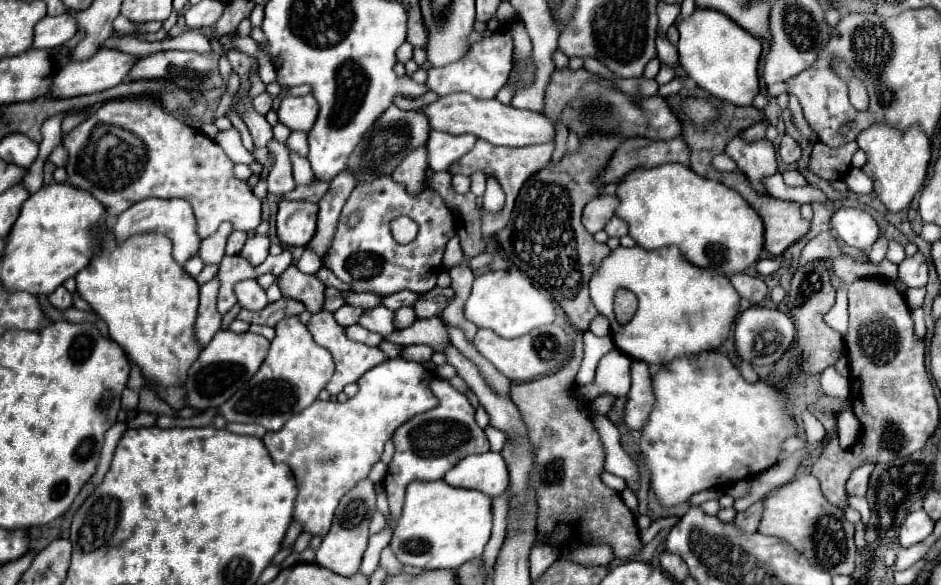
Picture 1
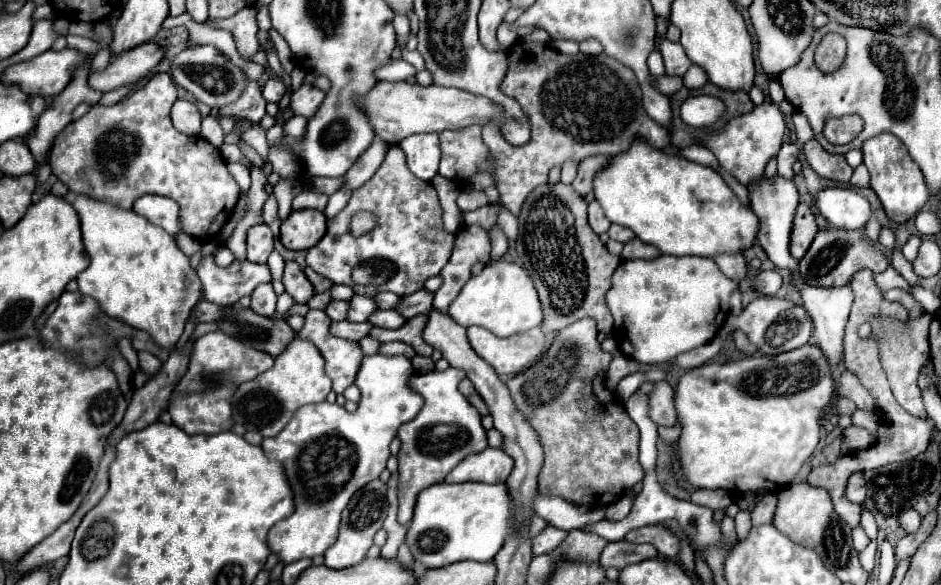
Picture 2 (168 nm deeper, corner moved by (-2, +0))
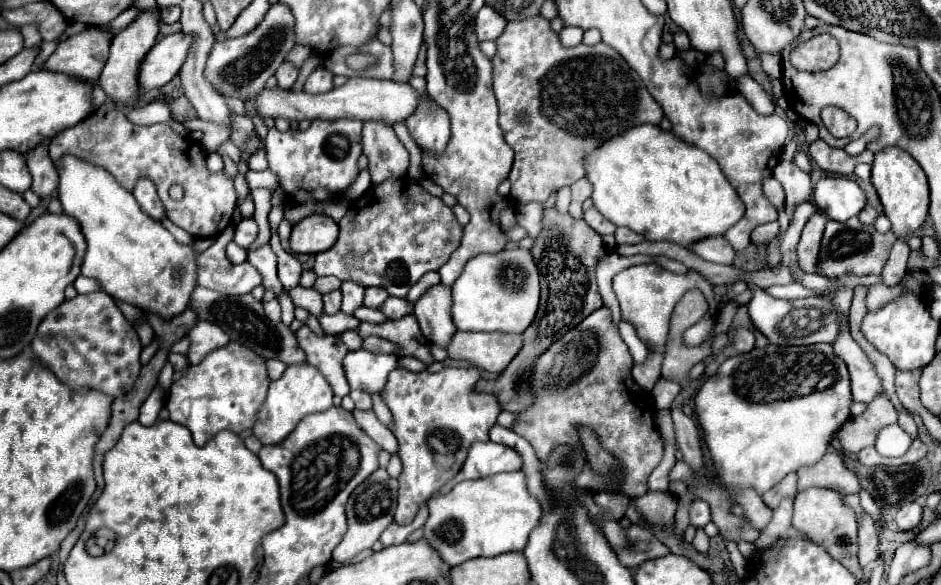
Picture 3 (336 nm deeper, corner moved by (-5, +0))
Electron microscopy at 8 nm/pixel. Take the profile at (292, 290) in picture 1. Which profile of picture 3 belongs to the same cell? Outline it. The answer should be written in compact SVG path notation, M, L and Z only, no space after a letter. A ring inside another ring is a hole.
M274 230L272 232L272 238L270 238L270 246L274 250L274 254L278 256L278 278L282 282L282 286L286 290L292 290L300 284L300 274L302 274L302 266L300 262L296 260L296 256L292 256L290 252L286 252L280 244L280 238L278 238L278 232Z

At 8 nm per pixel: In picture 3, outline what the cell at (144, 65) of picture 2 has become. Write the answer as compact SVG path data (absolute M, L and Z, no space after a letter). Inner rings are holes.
M170 34L156 42L148 56L144 56L138 72L140 90L162 88L182 68L192 38L186 34Z

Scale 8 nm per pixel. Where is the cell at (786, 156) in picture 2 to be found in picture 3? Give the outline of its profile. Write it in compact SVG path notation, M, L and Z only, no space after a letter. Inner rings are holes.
M780 160L778 168L774 170L774 178L782 184L786 192L786 212L792 216L796 204L806 202L812 194L812 182L806 172L802 172L792 160Z

